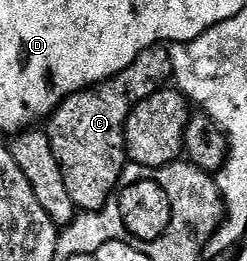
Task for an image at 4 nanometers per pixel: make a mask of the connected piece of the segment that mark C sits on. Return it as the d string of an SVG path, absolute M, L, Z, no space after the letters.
M158 45L147 47L143 53L127 69L123 69L110 79L105 79L95 87L87 87L84 91L76 91L67 97L53 112L48 120L47 134L55 149L55 157L59 161L59 169L63 169L63 182L67 184L67 193L71 193L71 201L81 211L97 211L111 197L117 187L119 177L127 162L125 154L125 122L133 106L141 99L151 97L151 93L162 90L165 82L173 79L173 62L169 47Z

